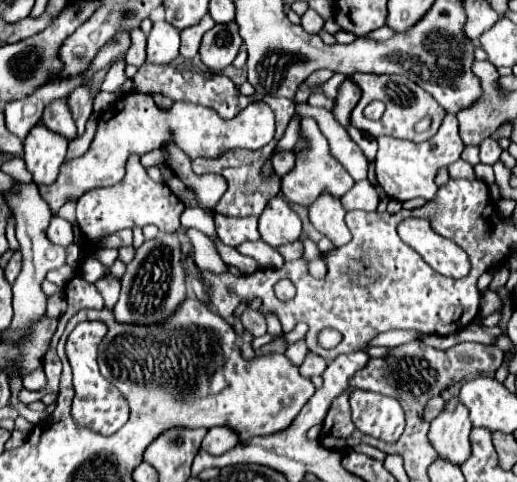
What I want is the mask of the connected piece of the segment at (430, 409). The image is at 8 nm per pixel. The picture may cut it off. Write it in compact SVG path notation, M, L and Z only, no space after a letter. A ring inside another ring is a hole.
M441 396L431 398L431 400L425 404L425 412L423 412L425 420L433 420L433 416L437 416L437 412L441 412L441 406L443 406L443 404L445 404L445 402L443 402Z

